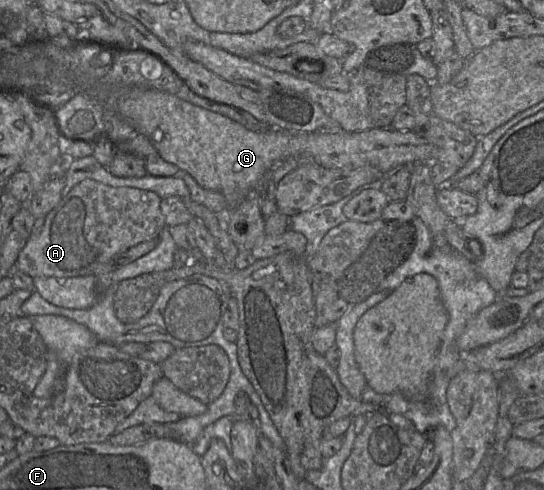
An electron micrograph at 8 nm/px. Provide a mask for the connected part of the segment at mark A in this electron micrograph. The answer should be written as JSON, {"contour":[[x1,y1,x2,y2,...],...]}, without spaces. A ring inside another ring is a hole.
{"contour":[[86,179,75,185,66,195,62,196,59,203,44,217,43,223,40,228,32,229,31,235,20,251,16,261,16,266,21,272,31,276,33,279,36,277,78,277,84,275,92,275,92,270,100,264,110,261,115,255,132,248,140,243,159,238,162,231,166,227,164,215,161,211,161,197,152,191,145,191,132,187,113,187]]}

